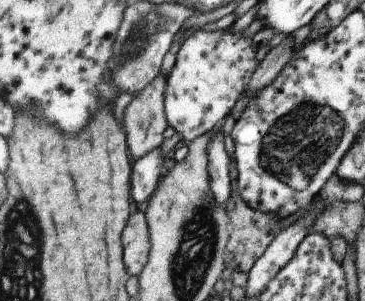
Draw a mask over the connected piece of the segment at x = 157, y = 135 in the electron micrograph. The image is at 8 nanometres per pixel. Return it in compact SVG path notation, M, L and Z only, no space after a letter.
M158 75L146 89L138 93L138 97L128 105L126 115L123 117L125 131L127 132L127 141L129 142L132 160L142 159L150 151L154 151L164 143L164 133L170 126L165 111L165 99L167 89L167 78L164 75Z

